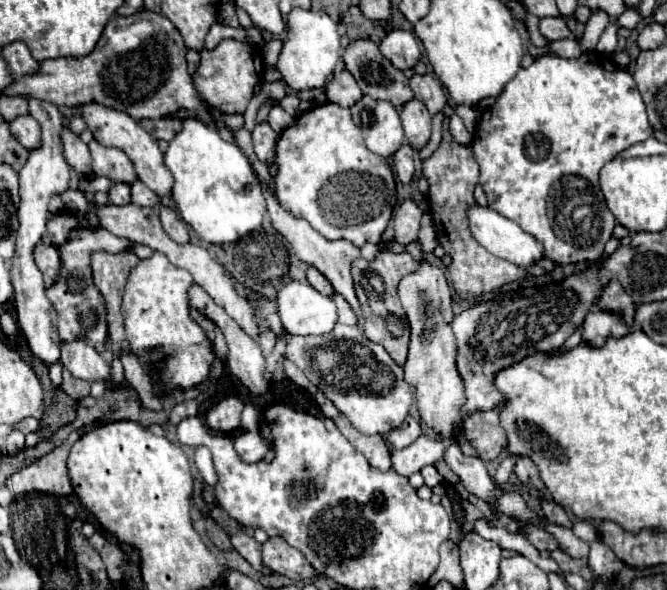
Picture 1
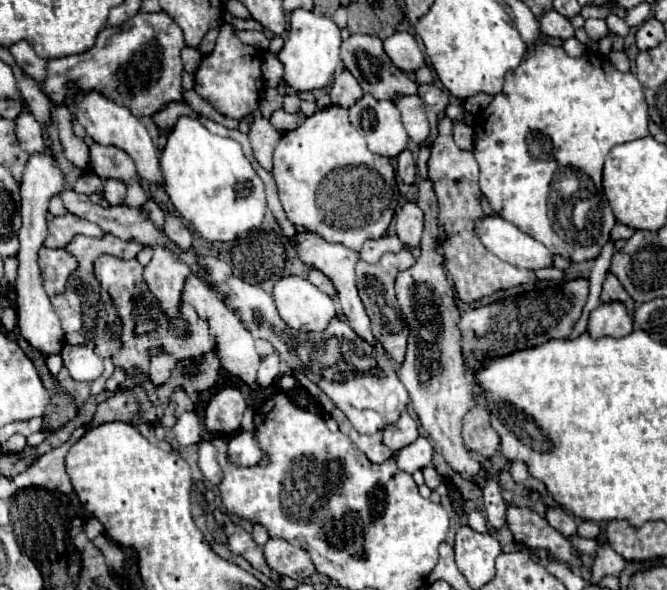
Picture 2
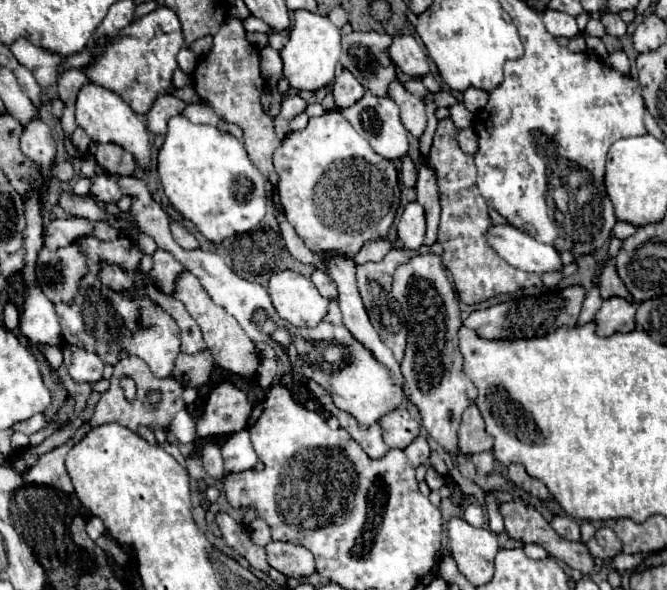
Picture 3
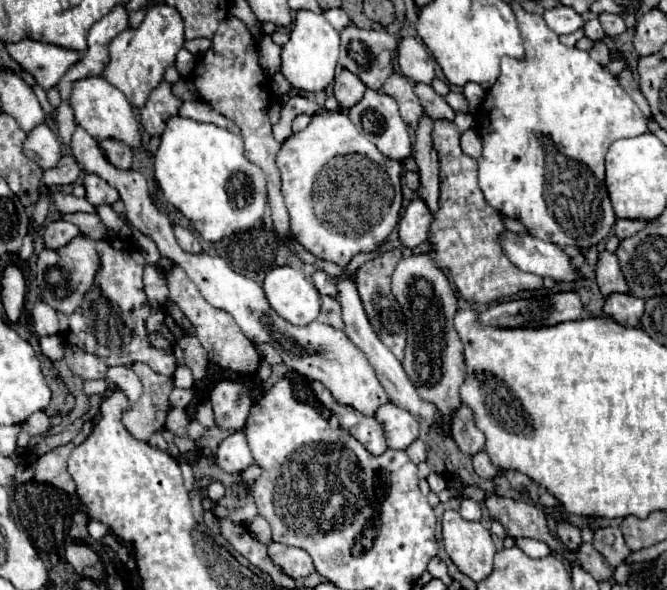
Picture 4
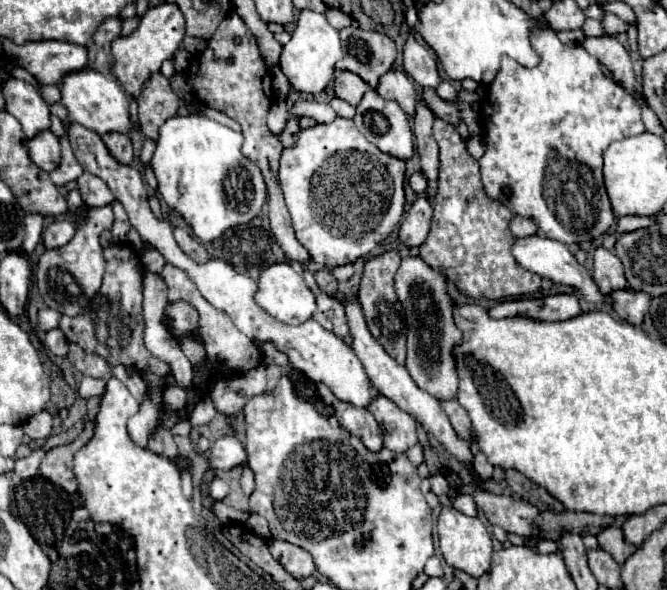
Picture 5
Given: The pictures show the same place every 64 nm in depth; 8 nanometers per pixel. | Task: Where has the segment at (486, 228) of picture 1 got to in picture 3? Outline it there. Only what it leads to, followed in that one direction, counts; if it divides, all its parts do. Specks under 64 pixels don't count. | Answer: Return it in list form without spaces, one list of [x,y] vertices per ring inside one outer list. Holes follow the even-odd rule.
[[[492,224],[484,236],[494,252],[514,268],[536,274],[562,268],[554,246],[542,244],[510,224]]]

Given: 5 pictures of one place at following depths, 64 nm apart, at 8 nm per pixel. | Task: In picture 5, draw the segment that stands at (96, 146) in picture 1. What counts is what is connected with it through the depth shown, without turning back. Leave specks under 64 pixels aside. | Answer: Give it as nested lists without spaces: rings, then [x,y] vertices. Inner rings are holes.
[[[104,134],[102,140],[116,162],[126,166],[132,164],[132,142],[126,134]]]

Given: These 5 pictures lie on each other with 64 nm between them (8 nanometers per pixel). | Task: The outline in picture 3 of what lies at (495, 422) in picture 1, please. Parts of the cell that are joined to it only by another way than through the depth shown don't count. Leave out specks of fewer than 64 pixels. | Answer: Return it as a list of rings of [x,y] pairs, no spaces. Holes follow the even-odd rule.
[[[470,406],[460,424],[460,450],[464,454],[490,452],[494,446],[494,438],[484,428],[484,418],[476,406]]]

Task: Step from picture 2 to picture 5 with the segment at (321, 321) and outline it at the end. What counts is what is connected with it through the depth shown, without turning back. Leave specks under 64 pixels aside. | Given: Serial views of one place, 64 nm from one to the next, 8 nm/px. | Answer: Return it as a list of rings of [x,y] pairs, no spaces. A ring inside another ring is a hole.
[[[272,264],[262,272],[262,276],[258,280],[256,302],[268,314],[272,314],[274,318],[278,318],[280,322],[286,322],[286,324],[304,324],[316,312],[316,296],[312,294],[312,290],[304,282],[304,278],[292,270],[290,264]]]

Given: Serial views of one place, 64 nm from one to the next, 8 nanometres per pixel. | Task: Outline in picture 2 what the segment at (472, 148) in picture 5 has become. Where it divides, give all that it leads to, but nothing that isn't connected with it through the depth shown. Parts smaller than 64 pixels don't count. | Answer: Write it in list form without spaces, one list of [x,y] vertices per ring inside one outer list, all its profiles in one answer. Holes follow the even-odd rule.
[[[454,122],[454,142],[464,148],[464,150],[472,150],[474,148],[474,138],[472,138],[472,128],[462,124],[462,122]]]

